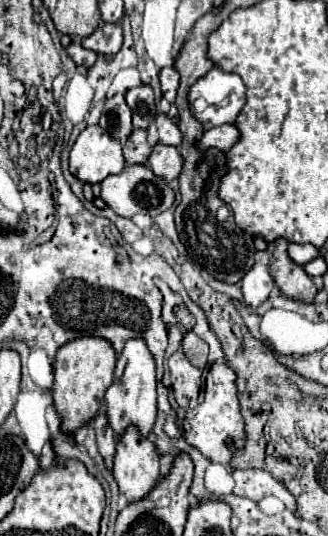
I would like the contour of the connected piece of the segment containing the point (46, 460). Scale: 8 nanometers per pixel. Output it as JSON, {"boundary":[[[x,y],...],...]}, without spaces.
{"boundary":[[[47,442],[46,445],[44,445],[42,452],[39,456],[39,468],[42,469],[44,467],[50,467],[54,462],[55,457],[56,455],[51,443]]]}

